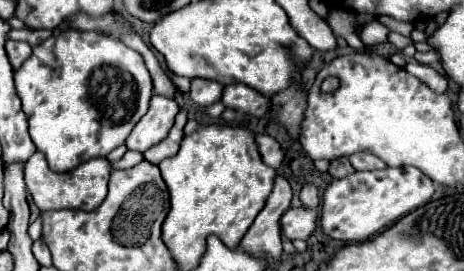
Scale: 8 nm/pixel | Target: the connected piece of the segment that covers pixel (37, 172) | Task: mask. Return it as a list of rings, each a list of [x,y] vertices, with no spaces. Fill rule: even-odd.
[[[36,152],[30,156],[30,160],[26,162],[24,166],[24,178],[26,178],[26,186],[32,194],[32,200],[34,204],[46,212],[46,210],[60,210],[60,208],[78,208],[78,210],[94,210],[98,208],[106,194],[108,194],[108,178],[110,178],[110,172],[112,172],[112,164],[106,160],[106,158],[92,158],[84,164],[80,164],[78,168],[70,170],[70,172],[64,172],[64,174],[58,174],[58,172],[52,172],[48,162],[46,162],[46,156]]]

